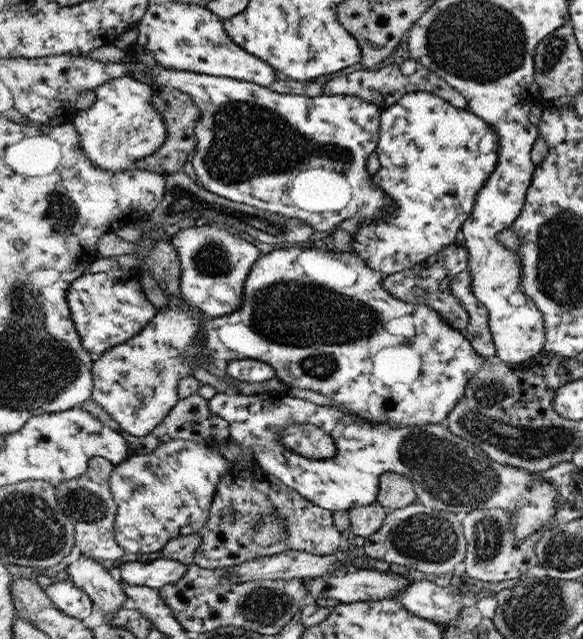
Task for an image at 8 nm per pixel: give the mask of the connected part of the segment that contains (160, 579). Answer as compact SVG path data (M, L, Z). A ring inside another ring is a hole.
M164 557L146 563L131 561L121 566L117 572L121 572L119 578L132 585L162 590L167 585L177 584L188 570L189 566L184 563Z

